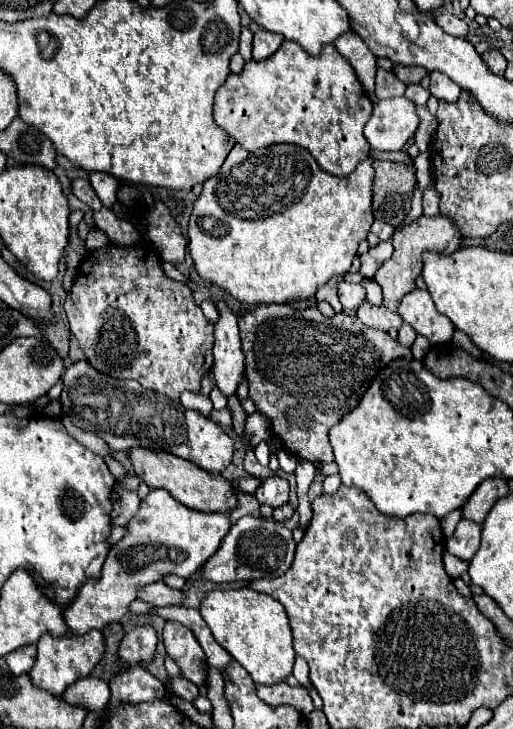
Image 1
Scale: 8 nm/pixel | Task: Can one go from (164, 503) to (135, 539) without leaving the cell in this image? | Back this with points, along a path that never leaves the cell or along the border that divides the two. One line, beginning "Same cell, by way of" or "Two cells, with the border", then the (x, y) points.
Same cell, by way of (152, 524)

